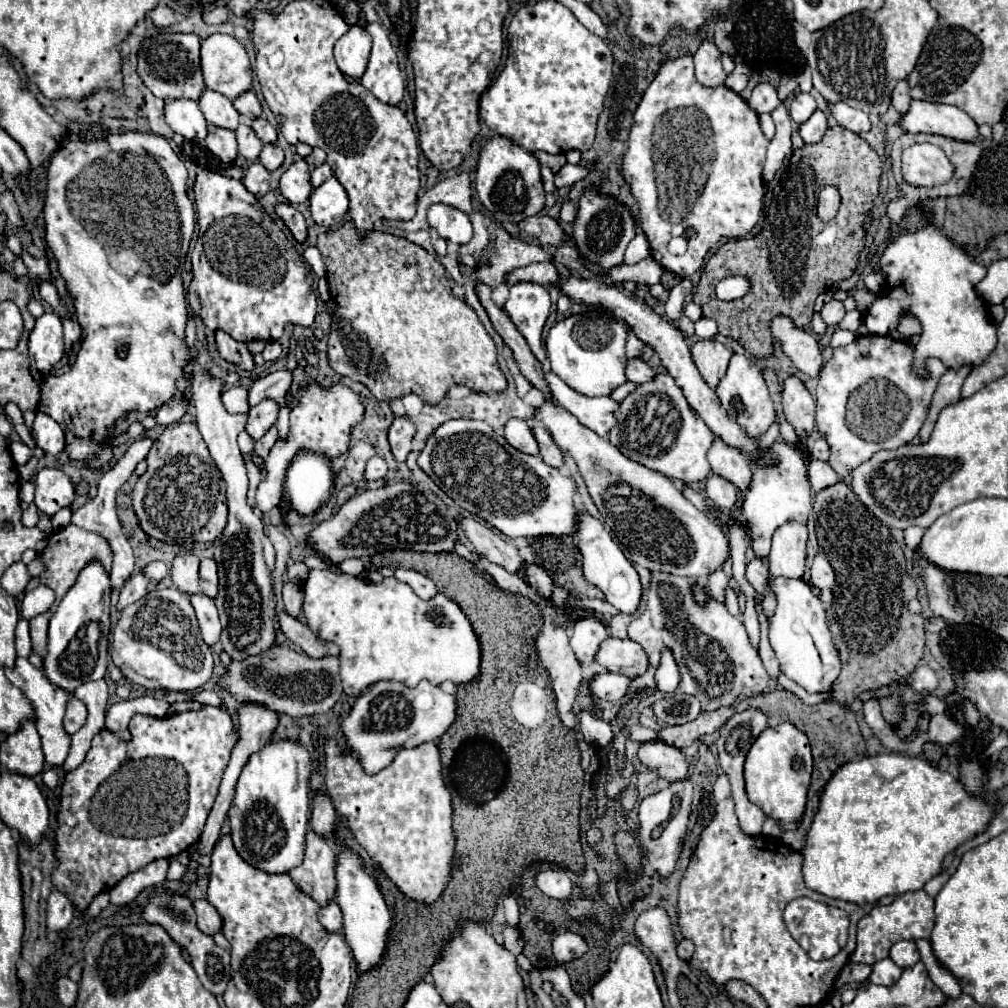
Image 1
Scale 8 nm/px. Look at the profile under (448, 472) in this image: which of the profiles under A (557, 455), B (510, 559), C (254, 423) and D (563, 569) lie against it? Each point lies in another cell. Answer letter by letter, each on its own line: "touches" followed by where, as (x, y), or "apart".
A: touches (546, 463)
B: touches (499, 533)
C: apart
D: touches (553, 536)

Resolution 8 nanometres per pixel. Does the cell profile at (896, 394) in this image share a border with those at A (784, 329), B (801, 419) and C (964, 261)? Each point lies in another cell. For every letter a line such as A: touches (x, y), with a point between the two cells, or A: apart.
A: touches (820, 369)
B: touches (815, 413)
C: touches (926, 364)

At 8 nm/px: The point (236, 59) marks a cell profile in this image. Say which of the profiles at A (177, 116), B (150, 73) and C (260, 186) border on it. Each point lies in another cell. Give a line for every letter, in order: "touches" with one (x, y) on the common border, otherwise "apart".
A: apart
B: touches (200, 64)
C: apart

